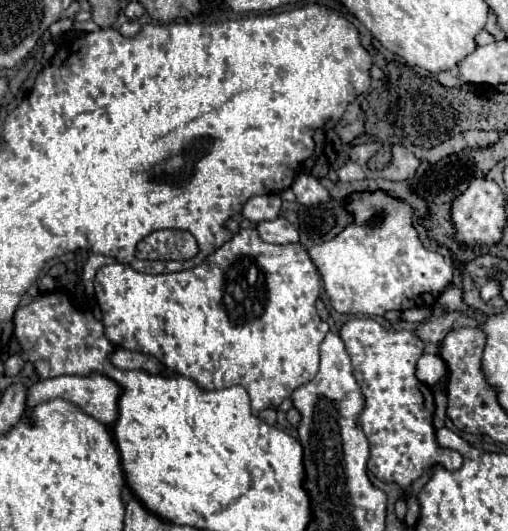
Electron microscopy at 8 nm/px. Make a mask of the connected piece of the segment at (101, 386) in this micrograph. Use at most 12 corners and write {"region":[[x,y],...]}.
{"region":[[91,372],[55,376],[29,388],[27,408],[63,398],[111,426],[121,384]]}

